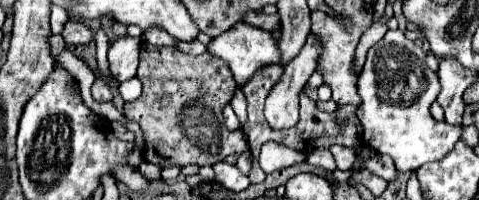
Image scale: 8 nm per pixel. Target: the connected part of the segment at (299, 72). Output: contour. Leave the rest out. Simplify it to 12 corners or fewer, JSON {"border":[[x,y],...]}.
{"border":[[308,35],[302,51],[266,97],[272,129],[298,121],[298,95],[314,73],[320,45]]}

